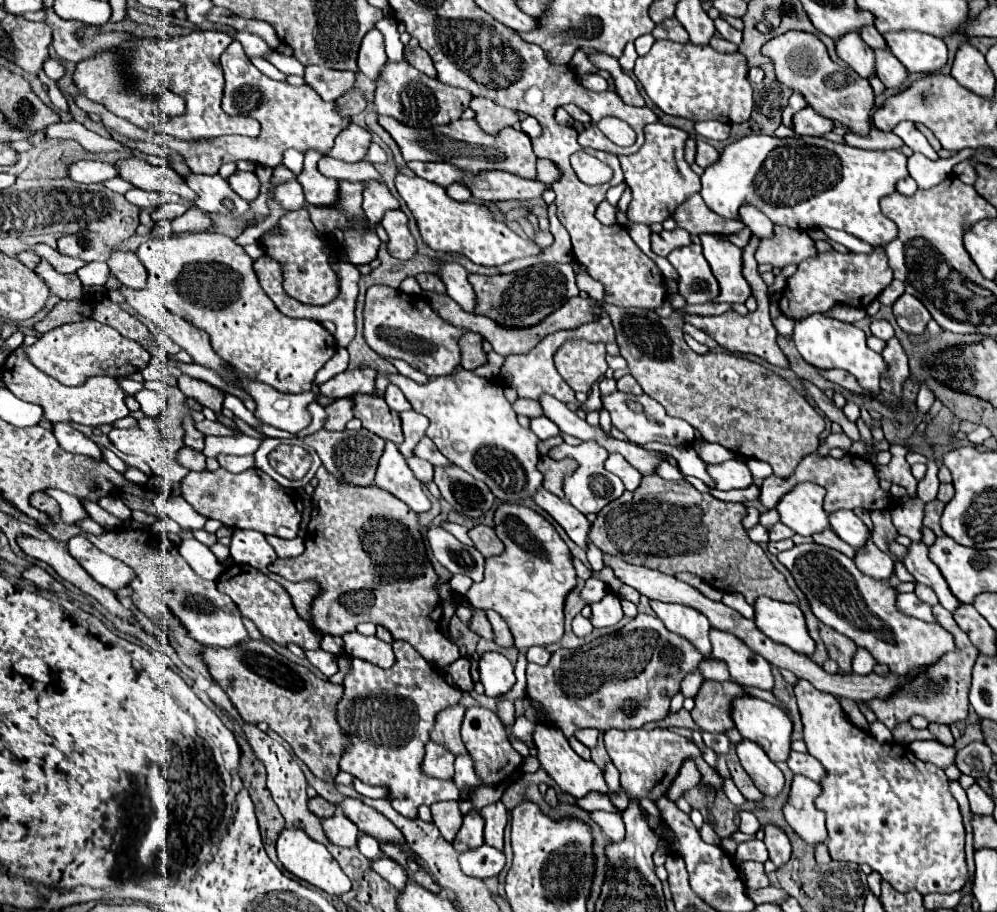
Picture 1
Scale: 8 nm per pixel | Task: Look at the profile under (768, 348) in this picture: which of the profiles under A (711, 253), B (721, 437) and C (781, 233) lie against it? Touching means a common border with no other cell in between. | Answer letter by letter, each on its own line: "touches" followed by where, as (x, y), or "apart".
A: touches (744, 275)
B: touches (735, 353)
C: touches (754, 253)

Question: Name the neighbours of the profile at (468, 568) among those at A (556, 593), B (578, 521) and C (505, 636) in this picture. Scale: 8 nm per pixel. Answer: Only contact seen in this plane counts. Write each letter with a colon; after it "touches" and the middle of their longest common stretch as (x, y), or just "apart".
A: touches (483, 573)
B: apart
C: apart

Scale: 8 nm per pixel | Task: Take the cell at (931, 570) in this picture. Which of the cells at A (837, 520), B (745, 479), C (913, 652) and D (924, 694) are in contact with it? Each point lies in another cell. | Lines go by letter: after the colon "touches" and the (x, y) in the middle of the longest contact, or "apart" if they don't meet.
A: apart
B: apart
C: apart
D: touches (944, 608)

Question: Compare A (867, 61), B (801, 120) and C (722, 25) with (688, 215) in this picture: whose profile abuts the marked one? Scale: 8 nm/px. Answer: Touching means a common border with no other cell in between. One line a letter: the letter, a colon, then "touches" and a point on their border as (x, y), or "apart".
A: apart
B: apart
C: apart

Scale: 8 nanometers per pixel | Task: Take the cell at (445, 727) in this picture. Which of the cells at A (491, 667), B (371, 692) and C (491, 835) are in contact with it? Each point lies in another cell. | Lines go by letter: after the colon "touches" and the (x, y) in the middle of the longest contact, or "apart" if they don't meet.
A: apart
B: touches (436, 716)
C: apart

